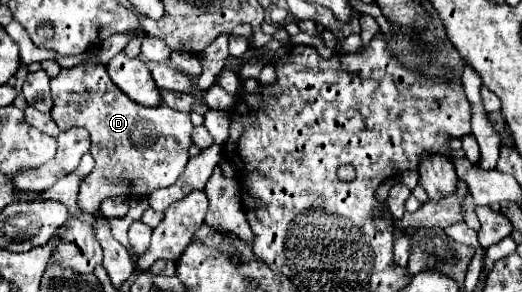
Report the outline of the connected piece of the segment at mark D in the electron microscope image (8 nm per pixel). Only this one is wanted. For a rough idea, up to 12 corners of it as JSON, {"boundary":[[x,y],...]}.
{"boundary":[[104,64],[50,82],[60,130],[86,128],[78,206],[176,182],[190,114],[130,100]]}

